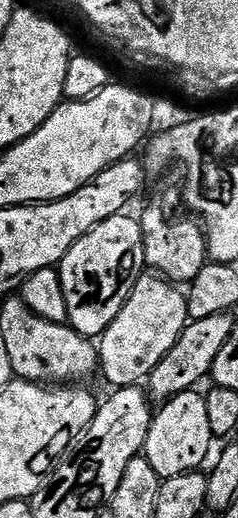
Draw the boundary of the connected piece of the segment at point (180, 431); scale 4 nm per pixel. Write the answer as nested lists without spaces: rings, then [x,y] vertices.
[[[196,389],[183,391],[182,394],[167,400],[161,406],[164,408],[157,410],[152,416],[142,455],[150,461],[150,465],[154,465],[154,473],[158,473],[161,481],[191,471],[200,471],[203,463],[207,464],[213,454],[214,436],[206,413],[206,401],[204,395],[198,392]]]

